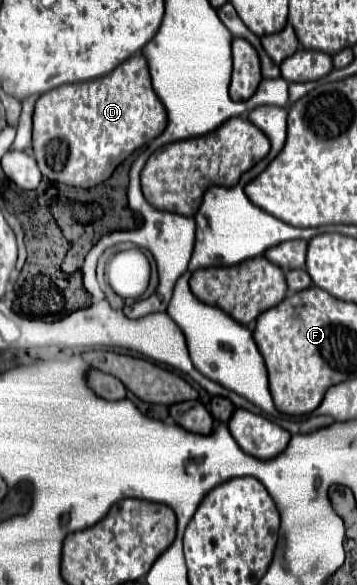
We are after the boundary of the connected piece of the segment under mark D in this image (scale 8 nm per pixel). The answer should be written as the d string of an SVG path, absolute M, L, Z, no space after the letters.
M137 53L135 57L127 59L123 65L113 69L111 75L85 83L67 83L55 87L53 91L43 93L35 105L33 115L33 153L41 173L47 179L71 187L89 189L93 187L89 185L93 183L93 173L95 173L95 185L109 179L119 163L123 163L135 149L159 137L165 127L167 127L167 111L151 87L147 59L141 53Z

